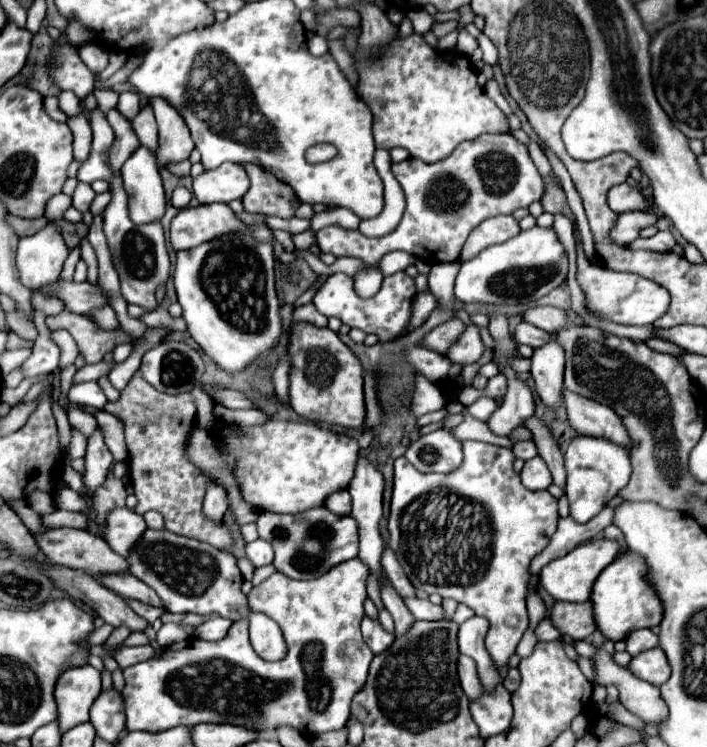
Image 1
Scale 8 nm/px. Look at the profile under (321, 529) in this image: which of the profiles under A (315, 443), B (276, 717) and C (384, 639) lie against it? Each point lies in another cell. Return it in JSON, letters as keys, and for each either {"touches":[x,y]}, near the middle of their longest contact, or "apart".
{"A":{"touches":[292,513]},"B":{"touches":[316,577]},"C":"apart"}

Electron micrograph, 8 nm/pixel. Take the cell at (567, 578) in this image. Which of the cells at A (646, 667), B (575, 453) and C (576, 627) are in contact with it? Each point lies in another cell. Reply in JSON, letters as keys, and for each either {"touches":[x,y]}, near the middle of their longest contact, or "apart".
{"A":"apart","B":"apart","C":{"touches":[571,602]}}

